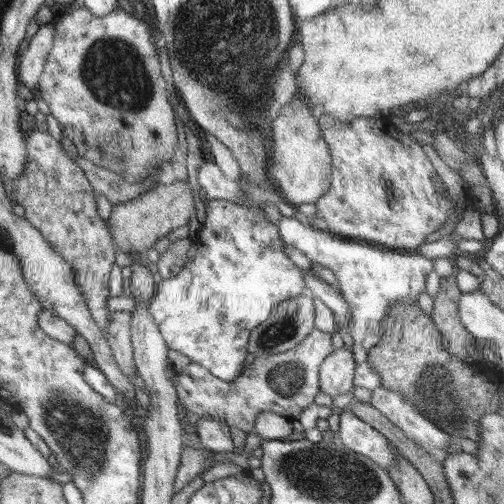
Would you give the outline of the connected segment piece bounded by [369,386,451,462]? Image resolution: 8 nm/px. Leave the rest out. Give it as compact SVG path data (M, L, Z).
M379 386L371 392L369 404L379 410L379 414L383 414L387 420L391 420L393 426L401 430L405 438L419 446L423 452L431 454L439 462L447 456L447 442L451 440L449 434L437 430L433 422L425 420L425 416L421 416L413 408L413 404L405 400L405 396L399 396L397 392L389 392Z

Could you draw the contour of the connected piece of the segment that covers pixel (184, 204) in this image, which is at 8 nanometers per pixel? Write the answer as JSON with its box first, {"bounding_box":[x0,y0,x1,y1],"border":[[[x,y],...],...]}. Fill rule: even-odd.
{"bounding_box":[109,182,195,252],"border":[[[173,182],[169,186],[155,184],[149,192],[141,194],[139,198],[131,202],[121,202],[115,204],[109,216],[109,232],[115,242],[115,248],[121,252],[147,252],[149,248],[155,246],[159,238],[165,238],[171,230],[181,228],[189,224],[191,218],[195,218],[195,196],[191,192],[191,186],[185,182]]]}

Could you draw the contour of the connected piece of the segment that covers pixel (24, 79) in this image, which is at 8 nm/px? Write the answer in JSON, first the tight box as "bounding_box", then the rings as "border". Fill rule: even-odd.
{"bounding_box":[17,24,53,92],"border":[[[45,24],[29,40],[25,52],[17,56],[17,78],[31,92],[37,90],[39,76],[43,74],[43,66],[47,62],[47,54],[51,52],[51,46],[53,46],[53,26]]]}

